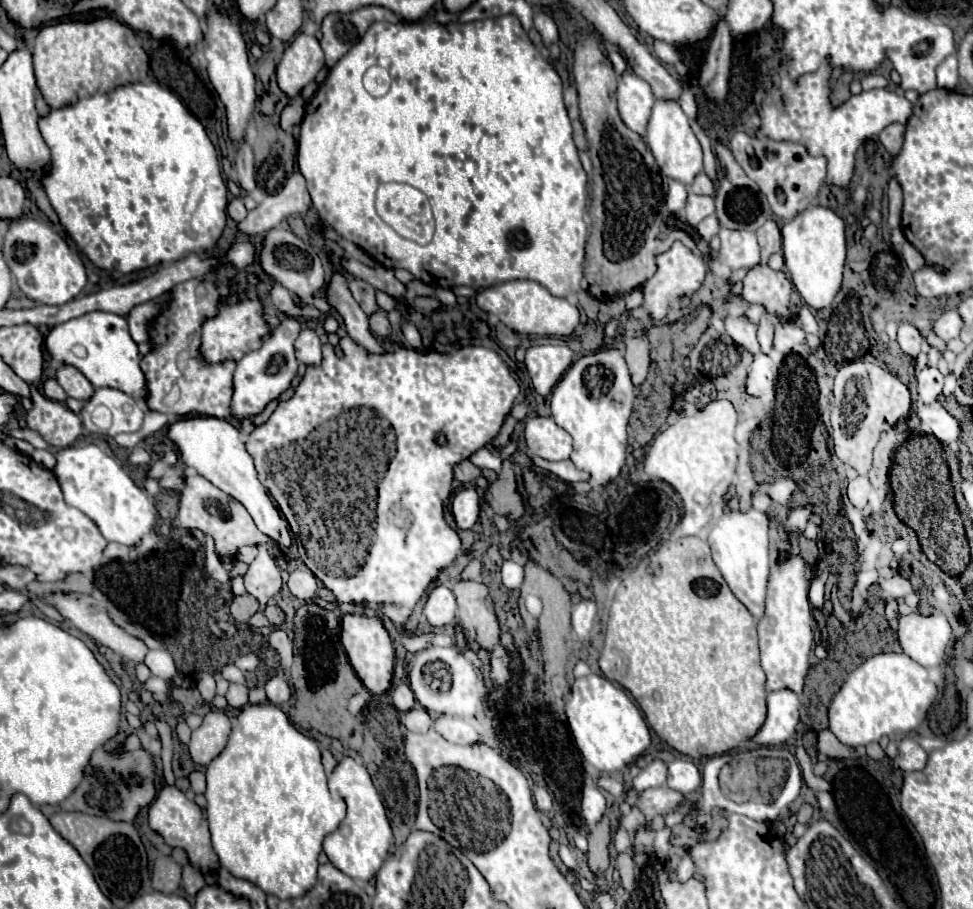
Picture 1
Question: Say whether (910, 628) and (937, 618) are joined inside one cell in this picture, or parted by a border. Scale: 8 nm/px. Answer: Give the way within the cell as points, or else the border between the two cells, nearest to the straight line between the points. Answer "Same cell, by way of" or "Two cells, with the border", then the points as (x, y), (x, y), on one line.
Same cell, by way of (923, 622)

